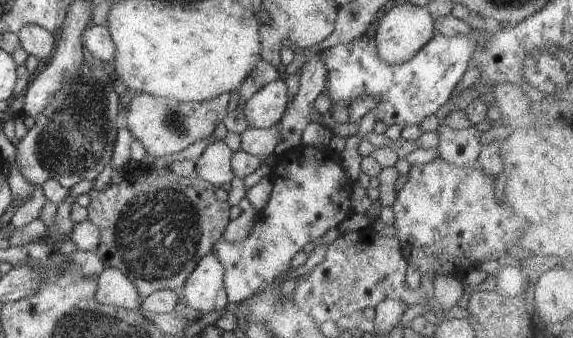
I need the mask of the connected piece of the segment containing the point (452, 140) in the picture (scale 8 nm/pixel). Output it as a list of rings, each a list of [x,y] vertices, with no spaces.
[[[442,119],[438,129],[438,159],[442,158],[456,167],[476,166],[482,150],[480,139],[483,133],[471,126],[464,130],[450,129],[444,122],[445,119]]]

